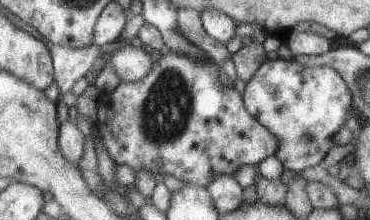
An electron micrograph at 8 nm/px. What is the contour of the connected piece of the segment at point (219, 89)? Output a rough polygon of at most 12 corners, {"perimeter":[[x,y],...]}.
{"perimeter":[[168,51],[100,105],[115,165],[208,187],[278,139]]}

